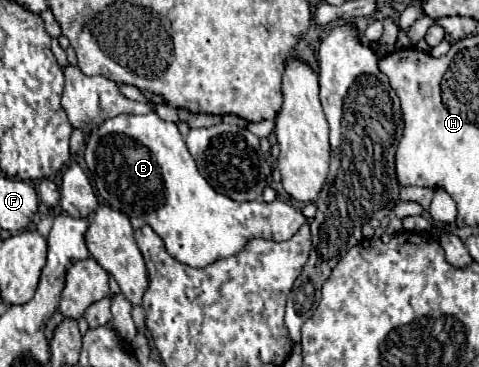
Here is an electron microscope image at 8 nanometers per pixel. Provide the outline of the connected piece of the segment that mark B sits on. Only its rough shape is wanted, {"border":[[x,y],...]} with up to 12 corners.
{"border":[[157,113],[107,119],[85,161],[113,209],[189,267],[291,239],[283,201],[237,203]]}

